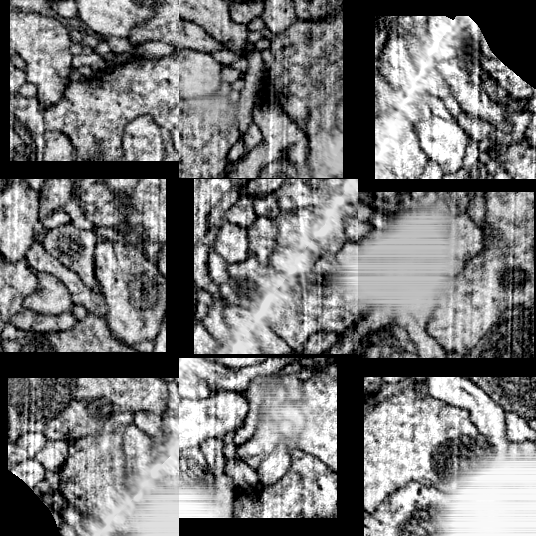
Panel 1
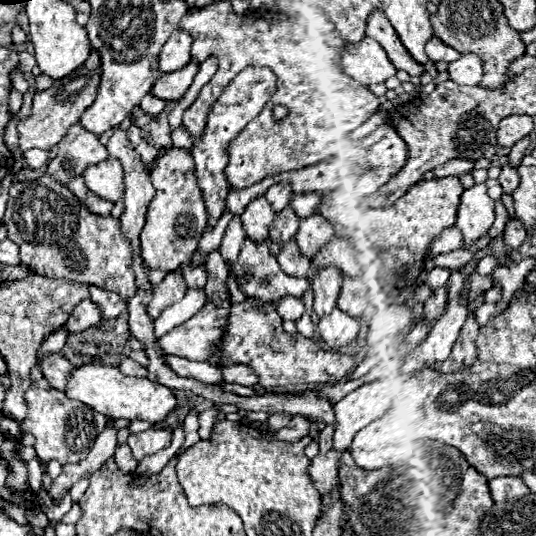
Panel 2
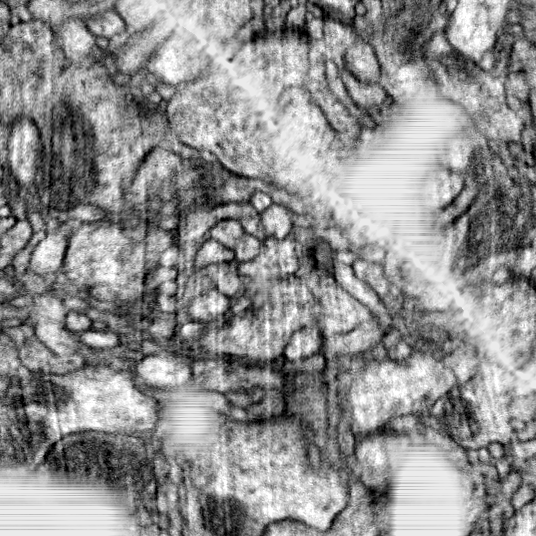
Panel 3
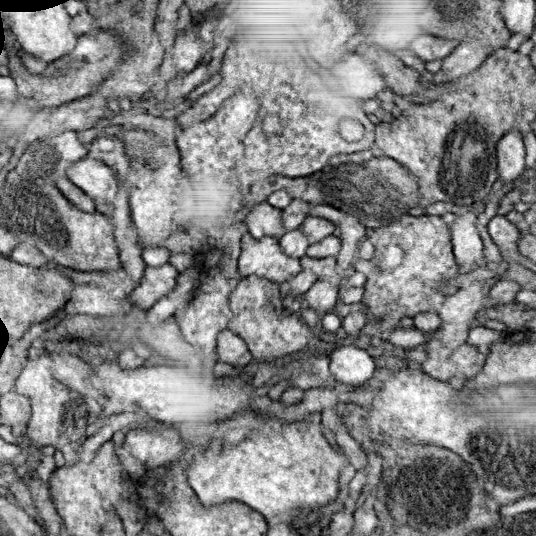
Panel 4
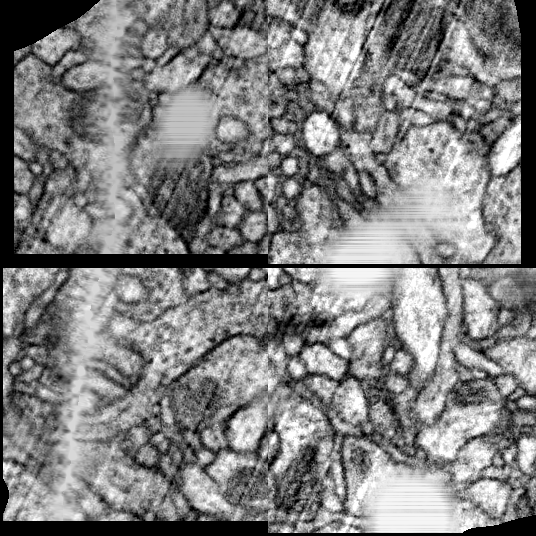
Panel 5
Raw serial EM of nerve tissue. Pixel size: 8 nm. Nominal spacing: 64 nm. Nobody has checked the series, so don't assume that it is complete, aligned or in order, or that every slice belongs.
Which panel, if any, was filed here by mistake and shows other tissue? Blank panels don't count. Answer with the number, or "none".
none

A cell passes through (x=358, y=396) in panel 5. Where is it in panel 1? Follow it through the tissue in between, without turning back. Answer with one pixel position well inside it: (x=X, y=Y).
(x=138, y=444)

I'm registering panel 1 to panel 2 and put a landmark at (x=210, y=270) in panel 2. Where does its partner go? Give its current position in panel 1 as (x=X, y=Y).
(x=218, y=307)

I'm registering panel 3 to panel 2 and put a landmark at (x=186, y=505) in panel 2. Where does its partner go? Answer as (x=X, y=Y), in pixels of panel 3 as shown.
(x=333, y=531)

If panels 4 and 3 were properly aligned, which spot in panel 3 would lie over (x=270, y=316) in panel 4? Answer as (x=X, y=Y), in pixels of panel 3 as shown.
(x=264, y=314)

